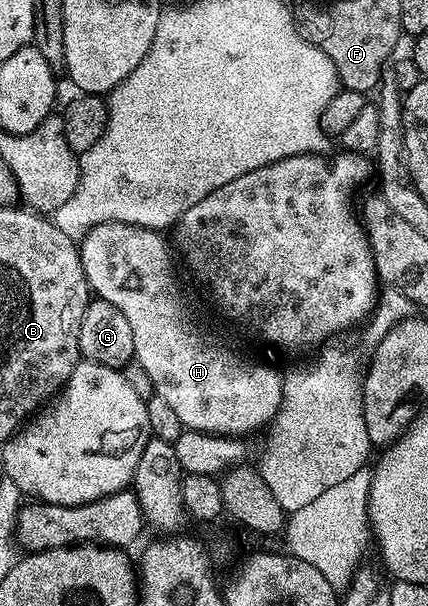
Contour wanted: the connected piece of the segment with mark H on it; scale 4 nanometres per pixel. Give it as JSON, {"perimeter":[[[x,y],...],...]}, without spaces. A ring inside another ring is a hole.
{"perimeter":[[[106,222],[94,226],[84,235],[83,240],[79,241],[80,261],[82,262],[82,270],[86,276],[86,282],[89,289],[99,299],[110,302],[114,306],[118,306],[118,310],[122,310],[122,315],[126,318],[126,322],[130,322],[130,330],[134,330],[134,346],[136,347],[135,363],[142,366],[142,370],[146,370],[146,374],[150,374],[150,382],[152,383],[153,393],[161,396],[167,404],[174,409],[174,414],[178,414],[178,418],[184,424],[185,429],[193,432],[210,432],[213,436],[235,436],[237,438],[247,437],[247,432],[255,430],[259,424],[267,425],[275,418],[275,414],[282,402],[282,386],[283,378],[281,369],[271,368],[268,364],[259,364],[256,360],[247,360],[244,356],[239,356],[236,352],[231,352],[228,348],[223,348],[220,344],[211,344],[206,337],[200,333],[200,328],[196,325],[194,317],[188,313],[188,308],[184,305],[184,300],[180,297],[180,288],[176,285],[176,272],[172,269],[173,249],[163,240],[161,233],[155,228],[143,228],[142,226],[134,226],[126,222]]]}

